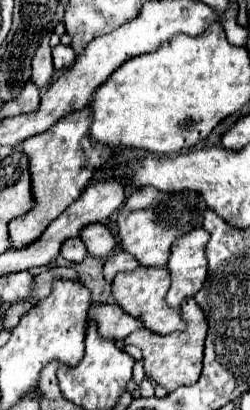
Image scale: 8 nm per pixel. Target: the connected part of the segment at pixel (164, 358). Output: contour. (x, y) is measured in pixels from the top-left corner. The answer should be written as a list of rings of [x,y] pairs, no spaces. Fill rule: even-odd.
[[[186,297],[182,301],[182,319],[188,323],[184,331],[158,335],[142,327],[124,339],[126,345],[136,345],[142,351],[144,371],[148,373],[150,379],[156,381],[156,385],[162,385],[168,393],[172,393],[182,385],[194,385],[194,381],[198,381],[202,373],[202,353],[204,353],[204,339],[206,339],[208,325],[206,325],[206,315],[202,313],[202,309],[198,309],[194,297]]]

